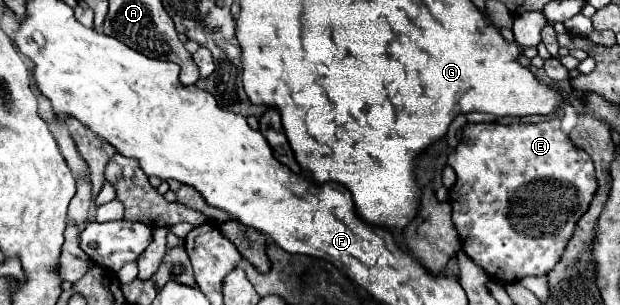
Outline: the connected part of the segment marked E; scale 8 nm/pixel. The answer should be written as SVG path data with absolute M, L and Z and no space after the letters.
M557 119L529 125L467 125L463 141L449 155L449 165L457 173L457 183L449 191L449 203L463 251L501 283L513 283L527 275L545 275L561 257L577 219L587 211L597 189L593 161L585 151L573 147Z

